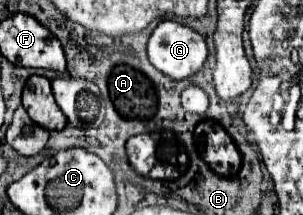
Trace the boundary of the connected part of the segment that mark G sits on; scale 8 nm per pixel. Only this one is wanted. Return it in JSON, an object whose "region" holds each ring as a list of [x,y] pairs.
{"region":[[[165,19],[153,29],[149,43],[147,43],[147,53],[149,53],[149,61],[153,63],[155,69],[159,69],[165,75],[169,75],[171,79],[179,81],[179,79],[187,79],[187,77],[195,75],[201,69],[201,65],[207,59],[207,43],[205,43],[203,35],[197,33],[195,29],[185,27],[173,19]]]}

